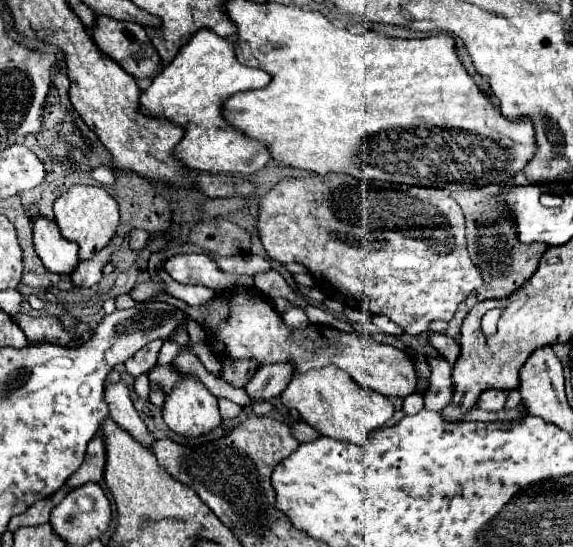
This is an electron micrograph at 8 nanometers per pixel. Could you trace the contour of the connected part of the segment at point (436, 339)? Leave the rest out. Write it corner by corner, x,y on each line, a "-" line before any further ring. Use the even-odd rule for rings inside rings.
430,333
428,341
448,363
454,363
458,359
460,345
456,343
456,339
452,339
452,337
444,335
444,333

